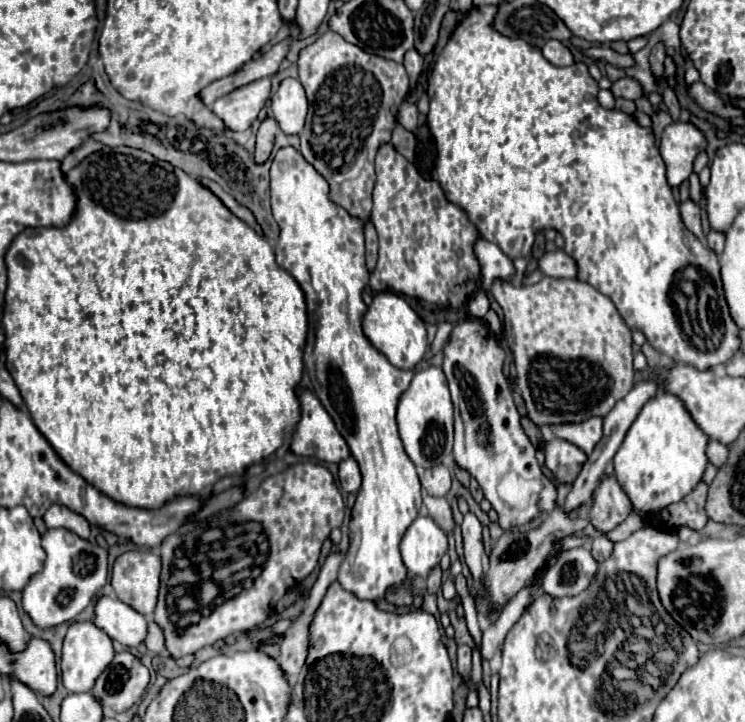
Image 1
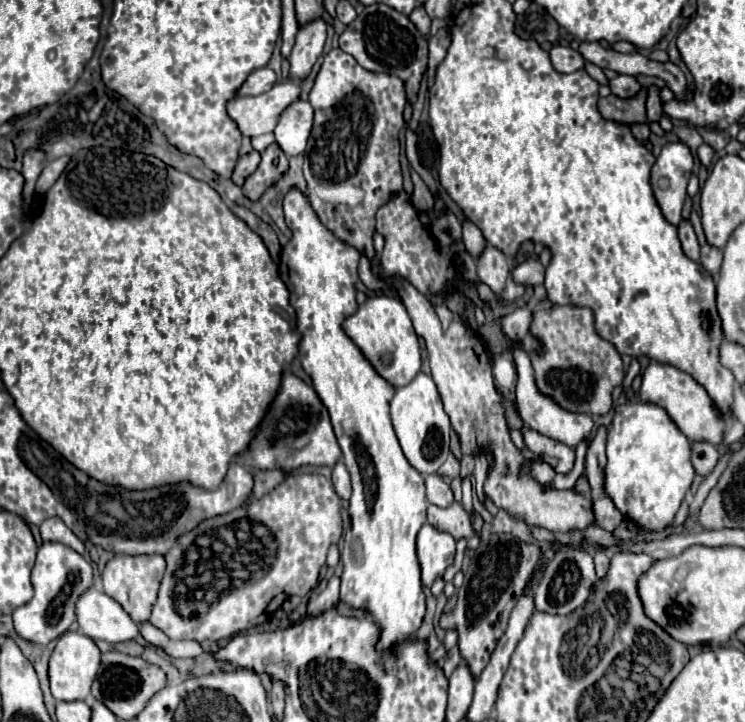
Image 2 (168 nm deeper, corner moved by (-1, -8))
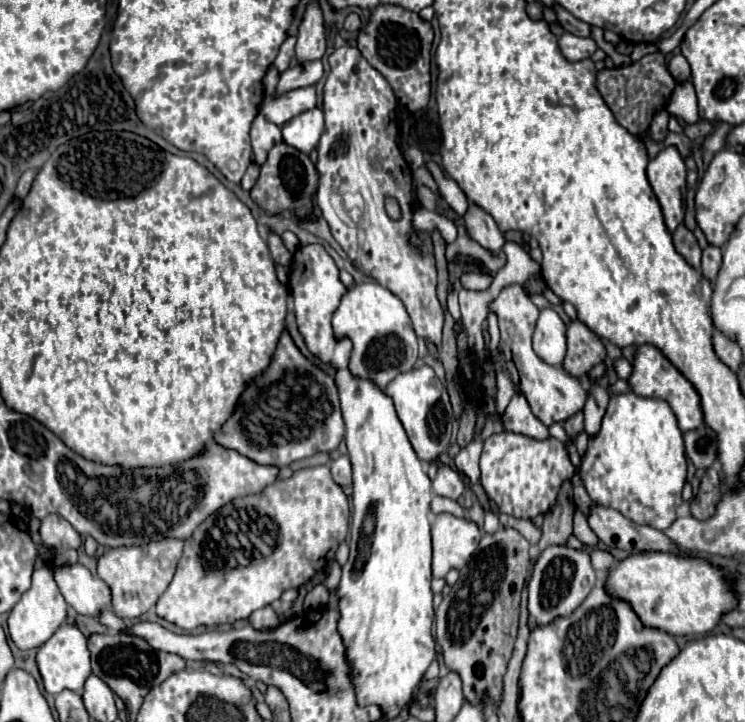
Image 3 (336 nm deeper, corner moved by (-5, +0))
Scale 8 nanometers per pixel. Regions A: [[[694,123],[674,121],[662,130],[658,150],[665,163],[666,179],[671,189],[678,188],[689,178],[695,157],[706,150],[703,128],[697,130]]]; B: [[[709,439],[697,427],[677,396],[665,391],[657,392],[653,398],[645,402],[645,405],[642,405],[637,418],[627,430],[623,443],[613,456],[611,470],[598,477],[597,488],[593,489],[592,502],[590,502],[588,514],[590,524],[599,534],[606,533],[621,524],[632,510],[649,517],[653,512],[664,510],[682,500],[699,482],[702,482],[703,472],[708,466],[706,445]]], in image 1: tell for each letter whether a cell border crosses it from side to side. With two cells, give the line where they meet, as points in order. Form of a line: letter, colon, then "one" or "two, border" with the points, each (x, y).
A: one
B: two, border (612, 469), (616, 481), (630, 501), (633, 509)

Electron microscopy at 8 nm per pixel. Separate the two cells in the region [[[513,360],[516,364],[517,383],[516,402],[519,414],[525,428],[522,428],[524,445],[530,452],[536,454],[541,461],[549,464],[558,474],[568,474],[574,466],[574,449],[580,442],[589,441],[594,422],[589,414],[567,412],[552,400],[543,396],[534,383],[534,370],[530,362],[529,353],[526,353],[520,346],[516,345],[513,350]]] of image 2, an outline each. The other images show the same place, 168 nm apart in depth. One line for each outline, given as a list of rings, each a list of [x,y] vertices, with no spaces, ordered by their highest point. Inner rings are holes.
[[[516,345],[513,351],[513,360],[516,364],[518,377],[515,384],[515,400],[525,427],[542,433],[542,435],[548,436],[552,440],[558,440],[558,442],[562,442],[562,444],[566,444],[566,446],[570,446],[572,449],[575,449],[584,440],[589,441],[592,428],[594,428],[592,417],[589,414],[567,412],[565,408],[558,406],[552,398],[543,396],[534,383],[534,370],[530,362],[529,353],[526,353],[518,345]]]
[[[528,427],[522,428],[524,445],[558,474],[568,474],[574,466],[574,449]]]

